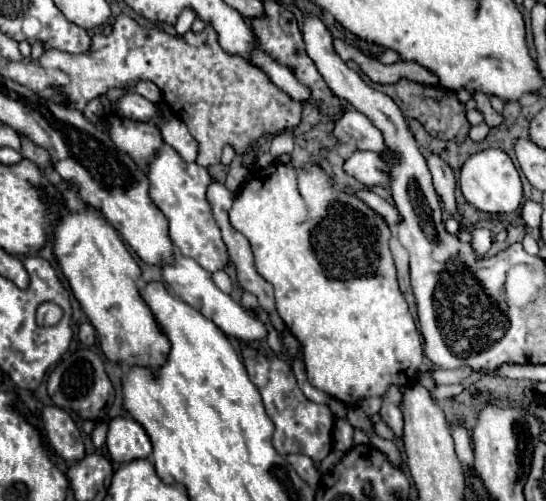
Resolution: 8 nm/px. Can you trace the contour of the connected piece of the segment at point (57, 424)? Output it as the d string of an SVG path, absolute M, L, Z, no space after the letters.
M46 406L42 412L42 420L46 438L58 456L62 456L68 462L80 462L86 456L82 436L74 420L62 408Z

